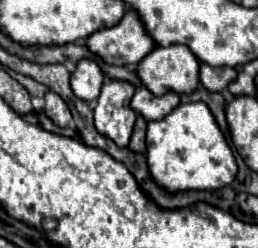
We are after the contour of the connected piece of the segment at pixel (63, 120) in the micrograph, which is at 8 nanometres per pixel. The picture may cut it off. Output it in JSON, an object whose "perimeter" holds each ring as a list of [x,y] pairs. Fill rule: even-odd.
{"perimeter":[[[47,92],[45,94],[45,114],[57,124],[57,126],[69,126],[71,124],[71,112],[67,102],[57,94],[57,92]]]}

